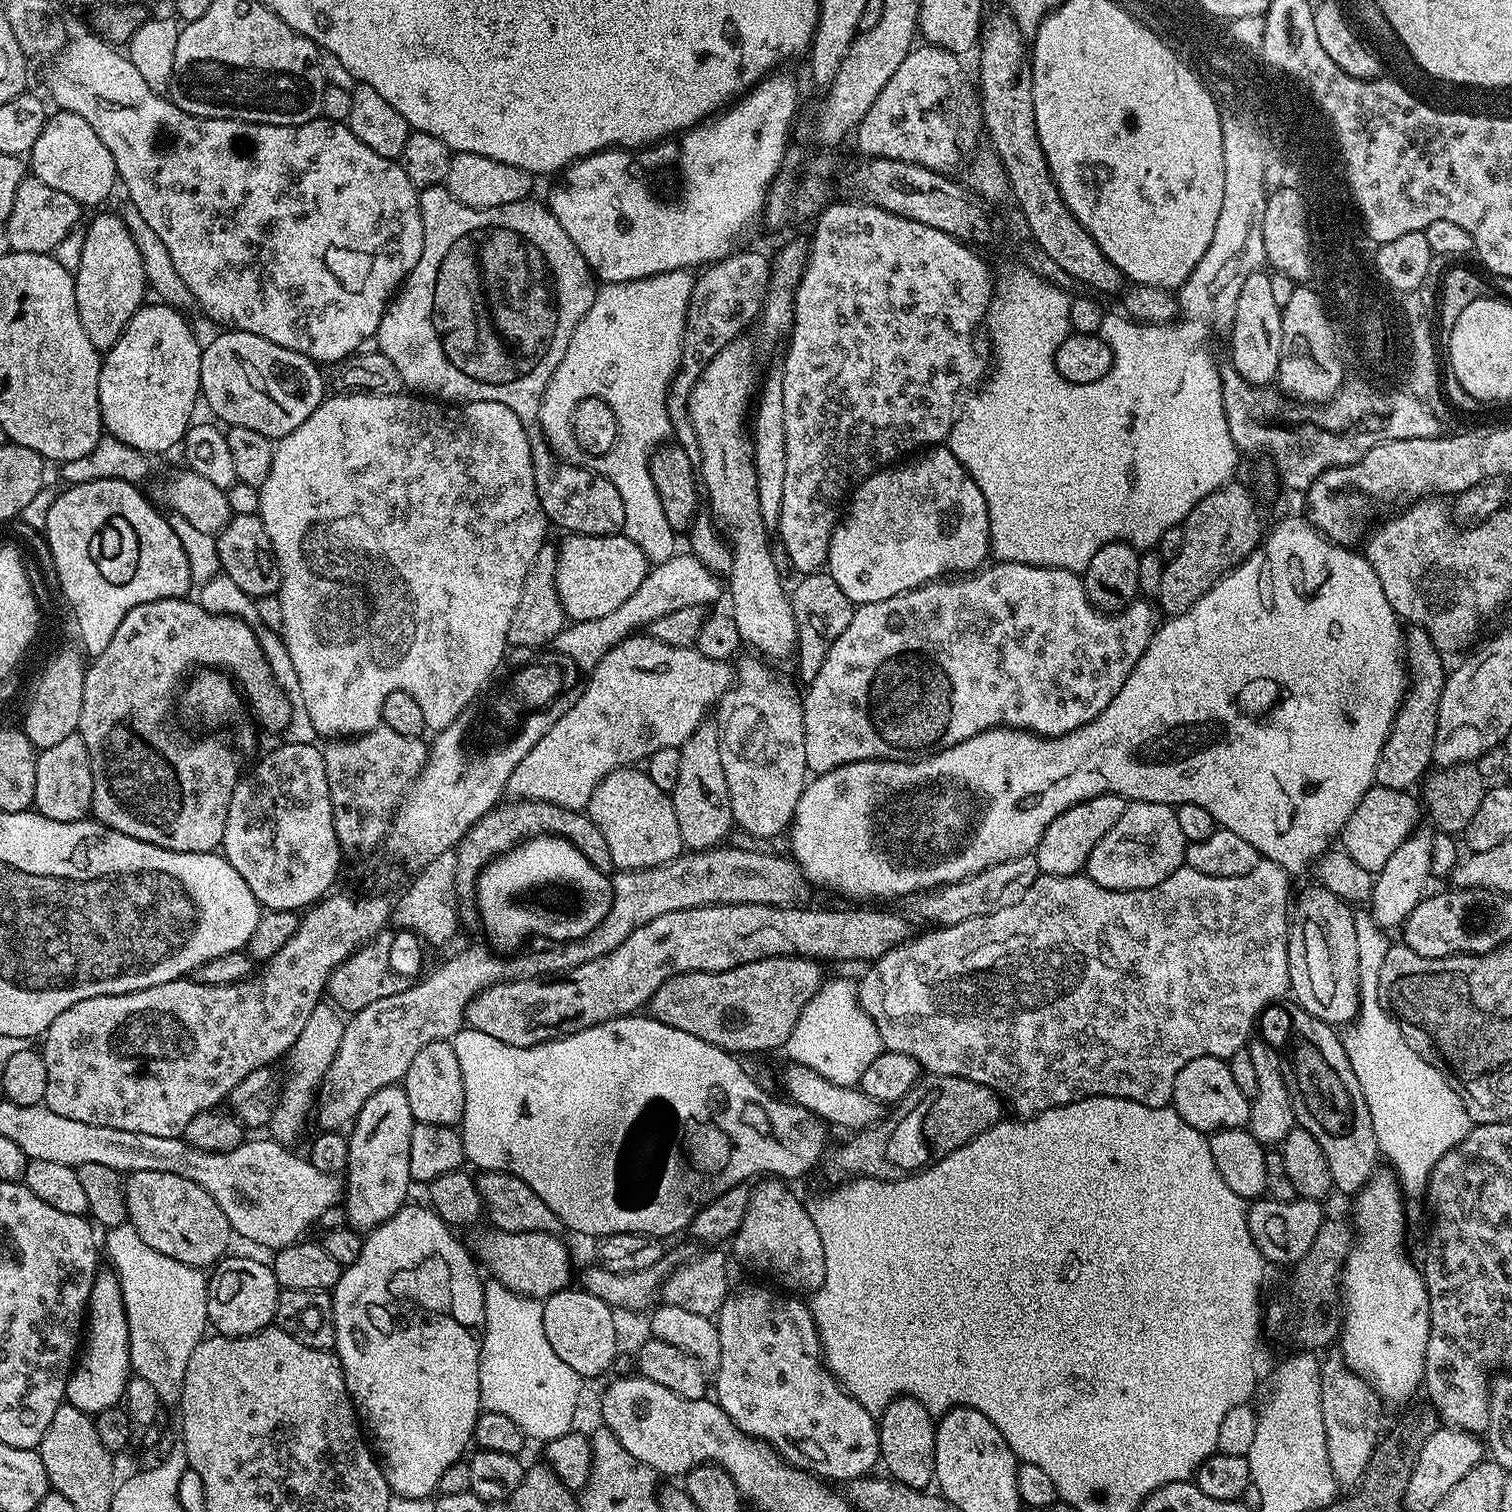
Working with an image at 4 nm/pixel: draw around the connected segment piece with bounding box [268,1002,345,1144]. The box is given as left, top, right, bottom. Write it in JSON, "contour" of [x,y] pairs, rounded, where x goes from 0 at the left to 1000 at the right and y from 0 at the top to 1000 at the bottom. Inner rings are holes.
{"contour":[[[212,663],[209,665],[202,678],[200,680],[196,689],[192,693],[189,703],[190,703],[190,714],[187,715],[183,726],[183,732],[180,733],[178,739],[177,747],[179,752],[187,757],[194,756],[193,754],[198,750],[201,740],[204,740],[208,733],[208,723],[214,710],[218,702],[221,701],[225,688],[226,688],[228,674],[218,664]]]}

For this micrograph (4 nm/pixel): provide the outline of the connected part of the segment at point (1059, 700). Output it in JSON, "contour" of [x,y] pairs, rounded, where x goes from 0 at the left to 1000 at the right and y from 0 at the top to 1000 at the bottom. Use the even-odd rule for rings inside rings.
{"contour":[[[656,372],[653,374],[649,375],[645,380],[640,380],[637,382],[630,382],[626,385],[614,385],[609,388],[609,389],[603,389],[601,392],[595,392],[591,396],[586,396],[583,398],[575,398],[575,399],[568,400],[565,403],[566,405],[564,404],[562,407],[561,412],[552,419],[552,423],[553,424],[550,424],[548,426],[548,432],[544,438],[544,443],[541,443],[540,448],[534,453],[534,458],[531,458],[530,460],[532,485],[533,485],[533,504],[534,505],[535,511],[542,512],[548,511],[549,509],[554,508],[557,505],[562,505],[563,503],[597,503],[603,501],[604,499],[613,498],[614,496],[630,495],[630,493],[638,491],[639,488],[643,488],[644,485],[648,485],[655,481],[676,481],[679,484],[685,484],[686,487],[704,487],[716,480],[718,480],[718,478],[726,475],[726,472],[729,472],[729,470],[731,470],[731,467],[734,467],[734,464],[737,464],[737,459],[739,459],[739,456],[742,456],[745,448],[747,448],[747,443],[750,443],[750,440],[753,440],[753,435],[755,435],[758,427],[761,427],[762,420],[765,419],[766,415],[766,409],[765,410],[766,405],[763,400],[762,403],[759,399],[761,399],[759,396],[752,396],[748,397],[745,402],[741,402],[741,404],[733,406],[723,401],[717,390],[716,383],[712,379],[708,377],[702,377],[702,376],[690,376],[689,374],[681,374],[681,373],[674,373],[673,372]]]}

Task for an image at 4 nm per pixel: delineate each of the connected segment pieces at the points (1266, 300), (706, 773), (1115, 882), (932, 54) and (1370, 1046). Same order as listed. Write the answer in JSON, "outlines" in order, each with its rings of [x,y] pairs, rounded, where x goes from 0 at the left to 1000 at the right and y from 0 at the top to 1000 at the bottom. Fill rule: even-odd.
{"outlines":[[[[834,179],[827,181],[819,194],[819,202],[816,202],[815,220],[815,238],[813,243],[824,253],[839,255],[845,249],[845,239],[848,237],[848,210],[845,200],[843,200],[840,182]]],[[[466,478],[454,488],[454,491],[449,494],[450,501],[448,506],[448,517],[446,517],[444,523],[444,532],[446,538],[448,541],[448,549],[452,555],[452,560],[455,562],[465,562],[472,561],[479,558],[479,552],[485,550],[485,543],[483,536],[483,525],[480,520],[480,512],[478,509],[478,499],[475,499],[475,483],[473,478]]],[[[752,529],[747,531],[742,541],[739,541],[724,562],[721,562],[718,579],[731,589],[758,589],[766,586],[766,583],[774,581],[776,575],[782,573],[784,560],[776,532]]],[[[613,28],[604,31],[599,38],[597,38],[597,44],[594,44],[586,57],[583,57],[581,65],[578,65],[578,70],[573,73],[567,82],[565,93],[569,101],[568,103],[601,106],[620,114],[626,114],[627,108],[634,108],[635,101],[642,104],[646,95],[646,85],[647,87],[647,77],[644,69],[643,71],[640,69],[636,70],[635,79],[622,69],[622,66],[627,66],[638,58],[635,41],[634,36]]],[[[899,603],[896,605],[896,615],[898,618],[899,667],[897,674],[888,681],[889,694],[901,718],[903,731],[906,731],[913,765],[923,776],[929,792],[941,792],[951,766],[964,758],[975,744],[972,737],[970,737],[967,726],[964,726],[959,716],[956,716],[955,710],[935,694],[927,684],[926,677],[913,662],[913,645],[919,626],[919,617],[910,610],[907,603]]]]}

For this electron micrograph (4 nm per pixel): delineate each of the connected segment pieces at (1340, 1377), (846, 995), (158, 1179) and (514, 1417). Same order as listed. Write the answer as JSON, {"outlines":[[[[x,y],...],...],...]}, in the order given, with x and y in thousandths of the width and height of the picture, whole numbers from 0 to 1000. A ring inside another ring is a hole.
{"outlines":[[[[882,896],[882,897],[875,897],[873,903],[873,927],[874,927],[874,938],[876,938],[877,954],[878,954],[878,971],[887,985],[896,985],[901,978],[907,960],[909,960],[911,954],[910,944],[913,942],[913,931],[914,931],[913,923],[897,907],[893,907],[888,897]]],[[[550,647],[546,647],[538,657],[538,660],[533,663],[520,691],[520,696],[521,696],[522,698],[521,700],[523,703],[534,705],[536,708],[540,708],[549,716],[563,718],[568,718],[573,705],[575,705],[575,702],[578,702],[578,700],[581,700],[583,695],[582,685],[578,676],[570,668],[567,651],[564,649],[563,651],[561,648],[550,648]]],[[[97,774],[87,776],[81,781],[81,788],[84,809],[87,810],[89,813],[91,813],[94,821],[97,821],[97,824],[102,824],[104,829],[110,829],[110,832],[115,832],[118,835],[125,836],[126,839],[138,840],[151,827],[151,817],[154,817],[154,813],[151,810],[149,803],[147,803],[147,798],[144,798],[142,792],[139,792],[139,790],[134,787],[134,784],[118,779],[118,776]]],[[[327,846],[321,849],[320,860],[321,877],[317,894],[317,927],[319,933],[335,935],[335,938],[345,944],[350,953],[362,954],[379,946],[381,931],[384,929],[385,911],[377,906],[377,903],[374,903],[374,901],[366,896],[364,888],[361,888],[361,880],[358,880],[359,862],[353,857],[343,857]]]]}

